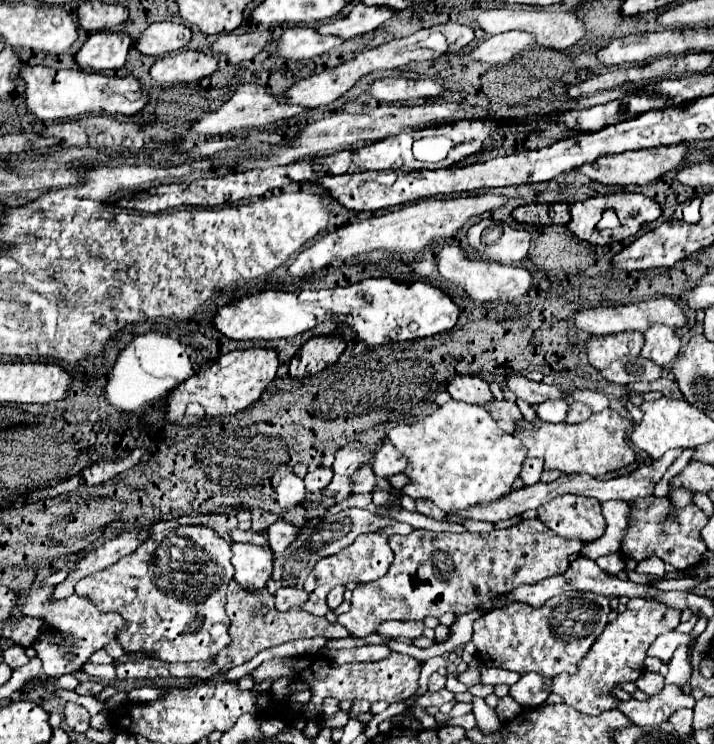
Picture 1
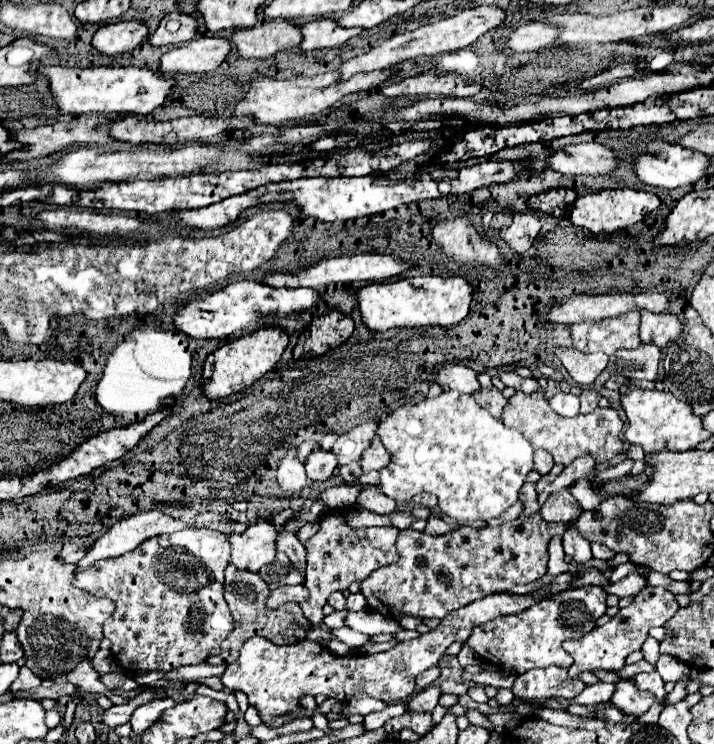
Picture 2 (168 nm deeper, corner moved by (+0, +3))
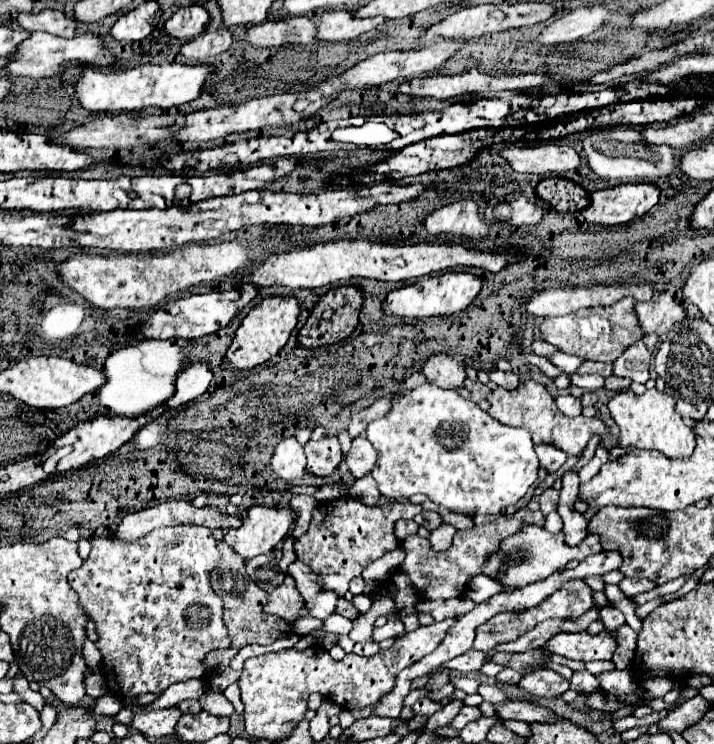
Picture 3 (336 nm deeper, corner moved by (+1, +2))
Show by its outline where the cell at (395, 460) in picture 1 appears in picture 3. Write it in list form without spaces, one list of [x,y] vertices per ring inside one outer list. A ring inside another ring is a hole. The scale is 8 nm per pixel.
[[[361,433],[359,437],[353,439],[351,451],[349,451],[349,455],[345,457],[345,463],[349,465],[353,477],[359,479],[359,477],[365,477],[367,473],[373,471],[377,459],[379,459],[377,451],[373,449],[373,445],[371,445],[369,439],[365,437],[365,433]]]

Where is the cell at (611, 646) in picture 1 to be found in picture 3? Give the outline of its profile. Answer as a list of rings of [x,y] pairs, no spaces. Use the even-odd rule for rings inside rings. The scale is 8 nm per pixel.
[[[587,631],[559,633],[553,637],[553,641],[547,641],[545,647],[549,653],[557,653],[573,661],[611,661],[617,649],[617,631],[601,631],[599,635],[589,635]]]

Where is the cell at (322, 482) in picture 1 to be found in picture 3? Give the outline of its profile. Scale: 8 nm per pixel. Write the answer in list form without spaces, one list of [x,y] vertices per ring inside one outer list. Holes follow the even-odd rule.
[[[327,437],[321,441],[311,439],[305,445],[305,455],[307,455],[307,471],[313,473],[315,477],[329,477],[343,459],[337,437]]]

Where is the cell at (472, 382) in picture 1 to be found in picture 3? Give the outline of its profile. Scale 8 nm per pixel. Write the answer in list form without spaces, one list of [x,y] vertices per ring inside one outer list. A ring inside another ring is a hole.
[[[439,353],[439,355],[433,355],[425,361],[423,365],[423,375],[427,377],[429,383],[441,387],[441,389],[459,389],[463,387],[467,375],[465,375],[465,367],[445,355],[445,353]]]

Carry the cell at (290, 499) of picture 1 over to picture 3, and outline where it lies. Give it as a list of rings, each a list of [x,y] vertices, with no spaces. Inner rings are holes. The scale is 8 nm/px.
[[[295,437],[277,445],[273,453],[273,473],[285,481],[299,481],[305,475],[305,453]]]

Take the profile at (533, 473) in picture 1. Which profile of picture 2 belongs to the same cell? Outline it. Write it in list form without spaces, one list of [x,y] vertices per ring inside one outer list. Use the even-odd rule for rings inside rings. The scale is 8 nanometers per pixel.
[[[536,450],[534,454],[534,470],[538,470],[540,474],[548,474],[554,466],[554,460],[552,460],[552,454],[544,452],[544,450]]]

